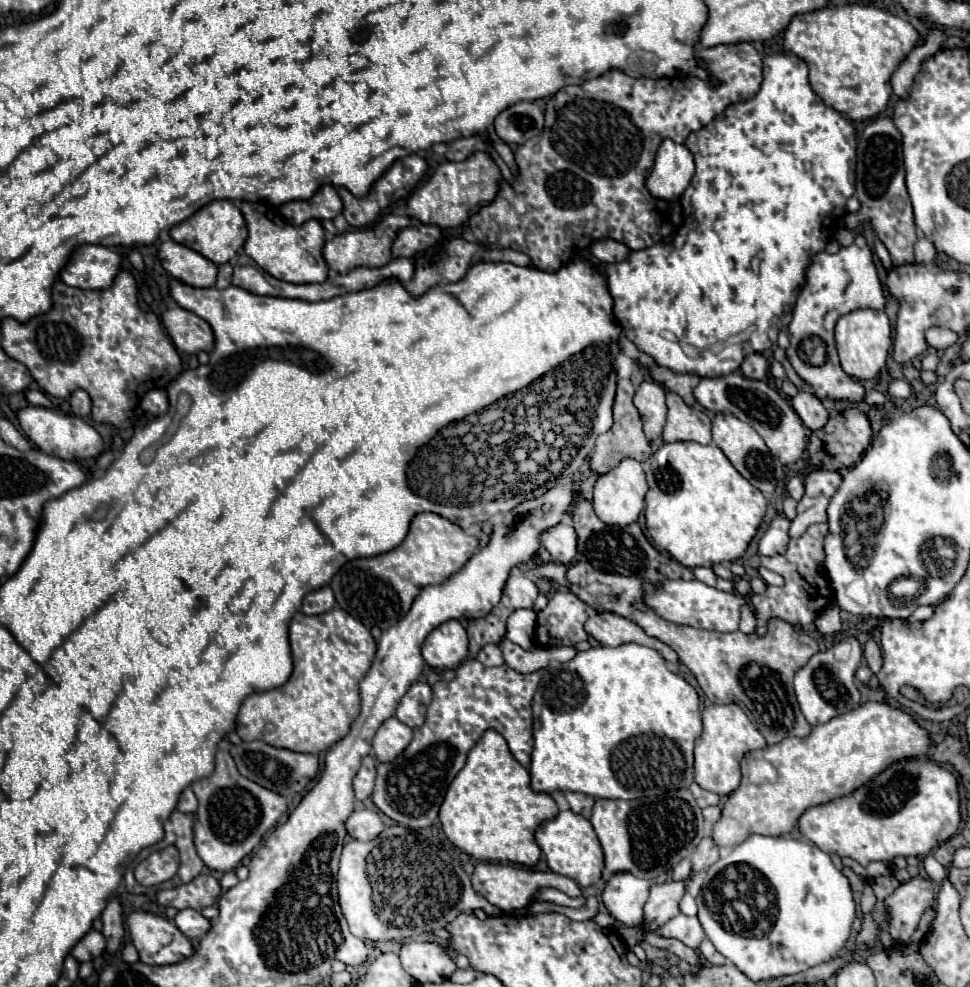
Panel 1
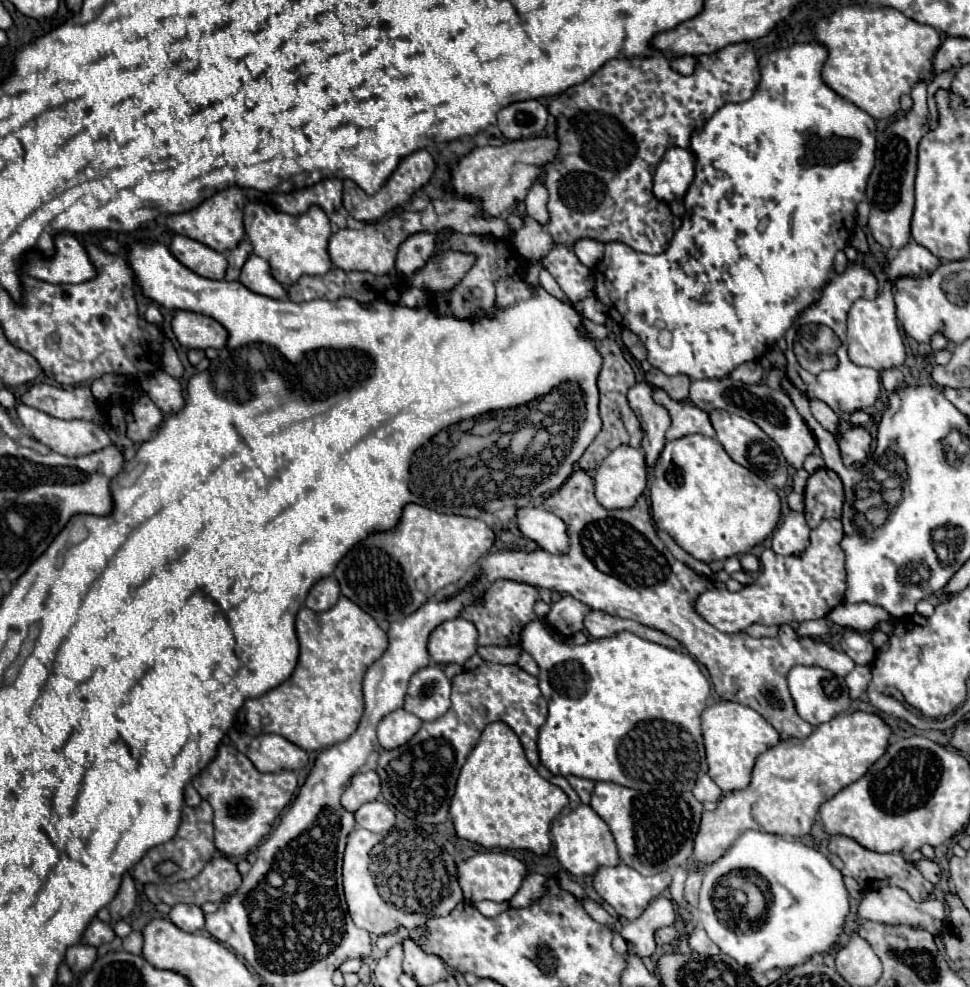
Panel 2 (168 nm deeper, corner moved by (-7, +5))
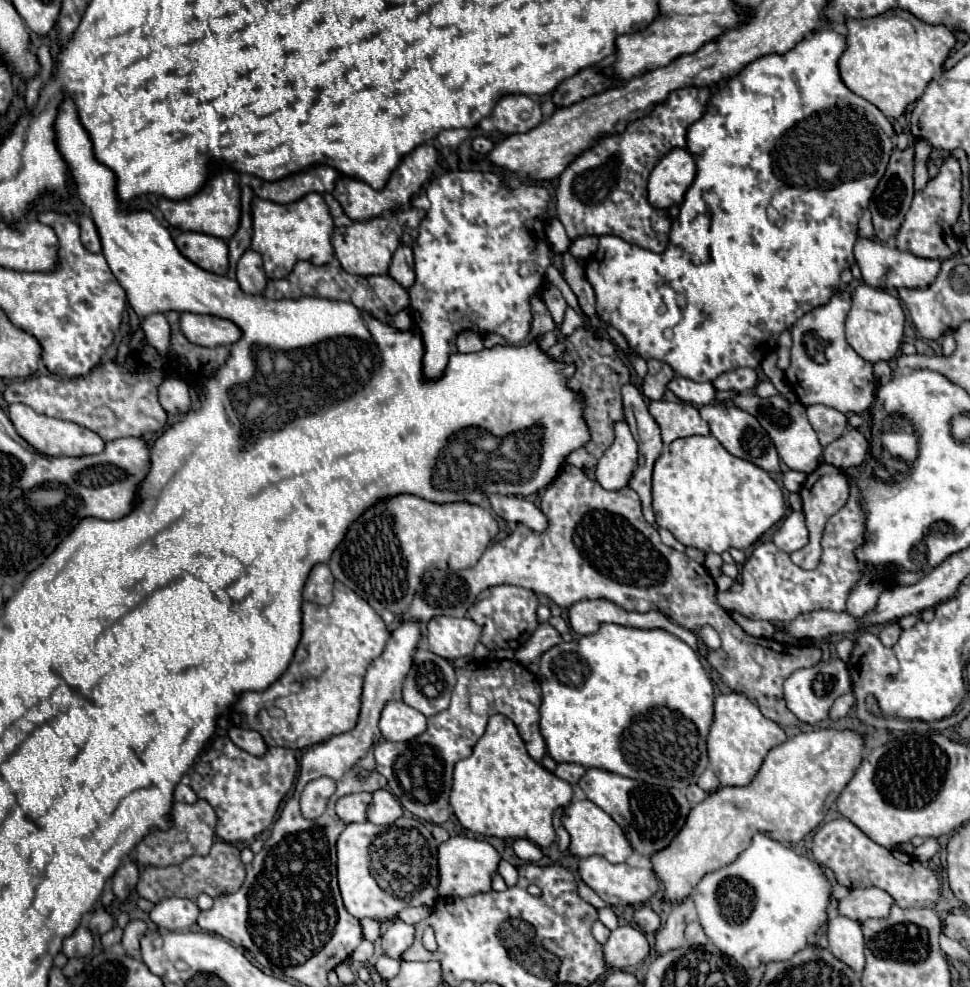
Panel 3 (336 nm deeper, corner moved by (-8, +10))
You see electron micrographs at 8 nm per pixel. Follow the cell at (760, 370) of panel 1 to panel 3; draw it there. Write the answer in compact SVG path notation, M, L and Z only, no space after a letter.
M734 369L734 371L728 371L728 373L722 373L712 385L716 391L740 391L740 393L748 393L756 387L758 383L758 377L756 377L756 371L754 369Z

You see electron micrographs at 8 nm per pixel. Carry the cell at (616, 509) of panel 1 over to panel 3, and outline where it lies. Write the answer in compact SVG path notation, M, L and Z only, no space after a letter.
M626 421L614 423L614 443L606 449L596 465L598 483L612 491L628 485L628 479L638 463L638 445L626 425Z

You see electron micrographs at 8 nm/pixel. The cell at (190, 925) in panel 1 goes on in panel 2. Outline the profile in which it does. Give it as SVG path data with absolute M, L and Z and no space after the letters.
M177 904L169 912L169 920L185 932L199 932L205 928L205 916L199 906Z

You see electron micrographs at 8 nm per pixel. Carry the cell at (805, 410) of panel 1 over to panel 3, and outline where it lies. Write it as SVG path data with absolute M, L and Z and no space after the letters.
M810 405L810 407L806 407L806 413L810 419L810 425L814 427L814 431L820 437L823 448L828 443L832 443L834 439L838 439L848 425L844 413L832 409L832 407L826 407L826 405Z

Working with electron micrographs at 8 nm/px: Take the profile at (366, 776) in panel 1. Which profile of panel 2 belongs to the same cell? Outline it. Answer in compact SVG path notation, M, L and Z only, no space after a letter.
M375 770L359 772L359 774L353 776L349 788L341 796L341 804L349 812L355 812L361 804L367 804L367 802L377 800L379 794L381 794L381 782L379 782L377 772Z

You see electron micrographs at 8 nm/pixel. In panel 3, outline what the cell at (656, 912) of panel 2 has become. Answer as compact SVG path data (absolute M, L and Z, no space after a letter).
M624 925L610 933L608 941L602 945L602 951L610 969L626 969L638 965L648 955L650 945L640 929Z

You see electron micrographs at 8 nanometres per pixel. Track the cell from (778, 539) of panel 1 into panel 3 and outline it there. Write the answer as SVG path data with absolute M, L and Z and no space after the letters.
M792 511L784 519L782 527L776 531L772 541L784 553L794 553L794 551L802 549L808 543L808 529L804 525L804 513L802 511Z

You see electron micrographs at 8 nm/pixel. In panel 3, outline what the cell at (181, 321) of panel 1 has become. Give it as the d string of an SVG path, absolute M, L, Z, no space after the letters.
M196 313L180 315L180 331L190 343L202 347L218 347L218 345L230 347L242 335L240 327L228 319Z

